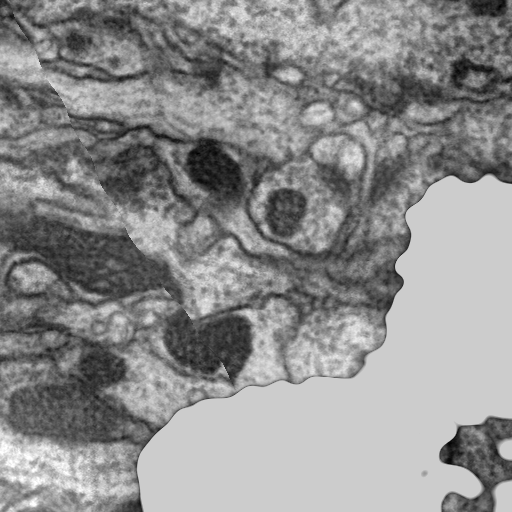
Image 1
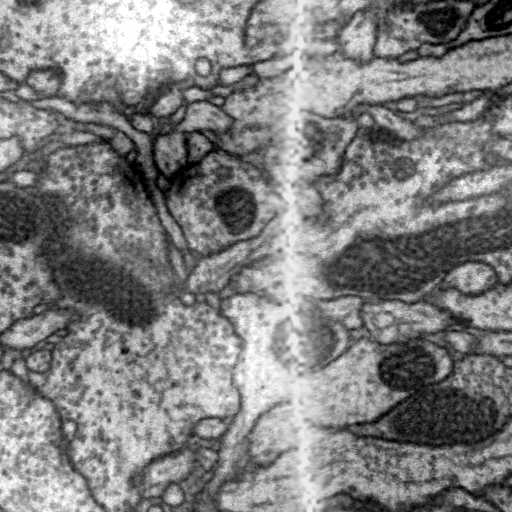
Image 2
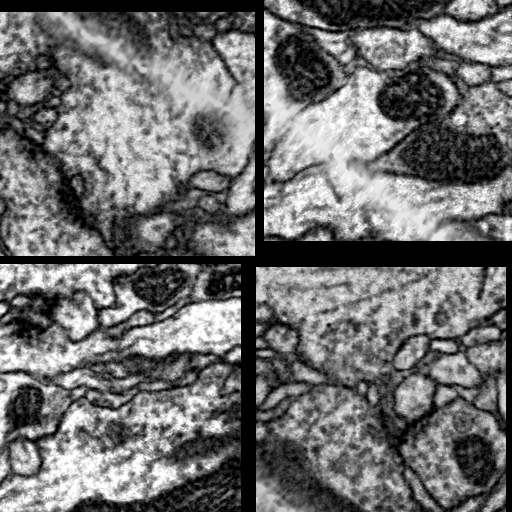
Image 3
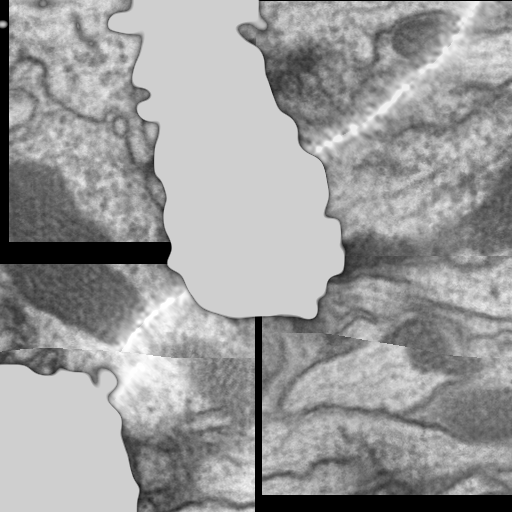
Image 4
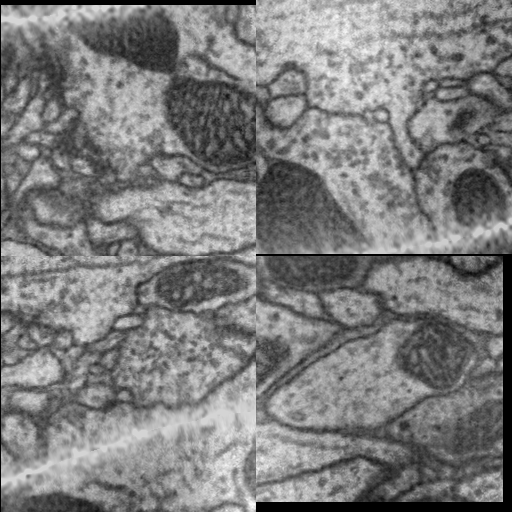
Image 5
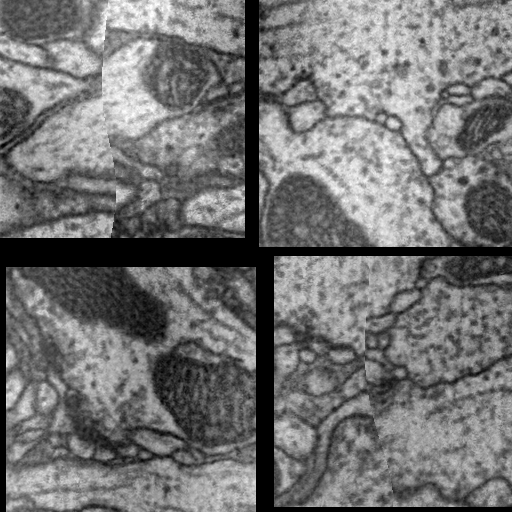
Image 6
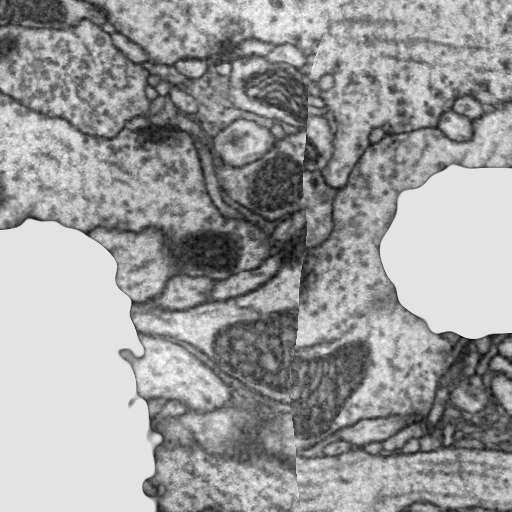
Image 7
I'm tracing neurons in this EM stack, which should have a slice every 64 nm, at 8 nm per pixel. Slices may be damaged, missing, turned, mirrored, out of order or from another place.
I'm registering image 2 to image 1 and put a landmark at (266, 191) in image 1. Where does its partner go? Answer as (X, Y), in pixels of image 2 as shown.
(255, 190)

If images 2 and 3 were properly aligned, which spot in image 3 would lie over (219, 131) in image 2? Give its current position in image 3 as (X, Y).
(458, 382)

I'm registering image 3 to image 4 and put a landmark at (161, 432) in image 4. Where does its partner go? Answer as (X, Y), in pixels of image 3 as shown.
(149, 194)

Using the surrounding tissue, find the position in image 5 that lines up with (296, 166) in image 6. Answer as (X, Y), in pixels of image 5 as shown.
(283, 157)

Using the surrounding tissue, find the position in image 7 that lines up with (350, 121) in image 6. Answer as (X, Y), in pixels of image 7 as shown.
(419, 134)

